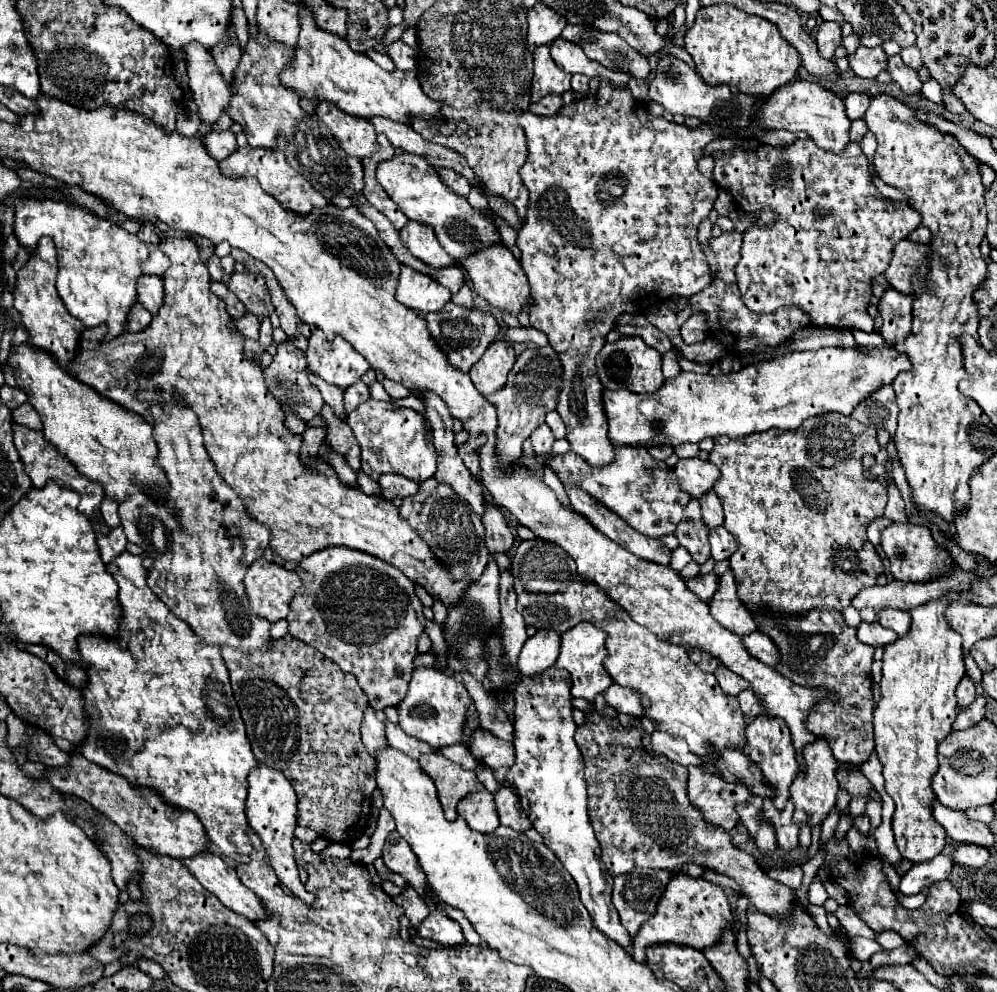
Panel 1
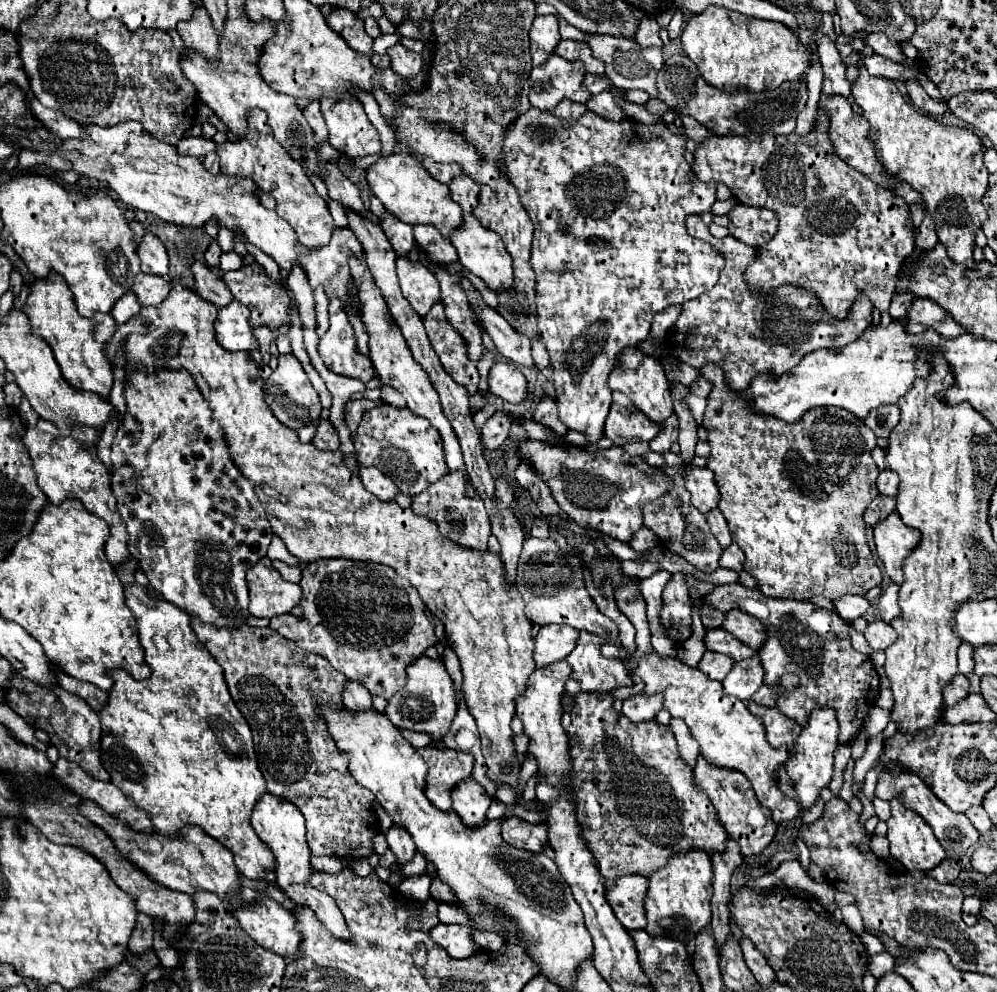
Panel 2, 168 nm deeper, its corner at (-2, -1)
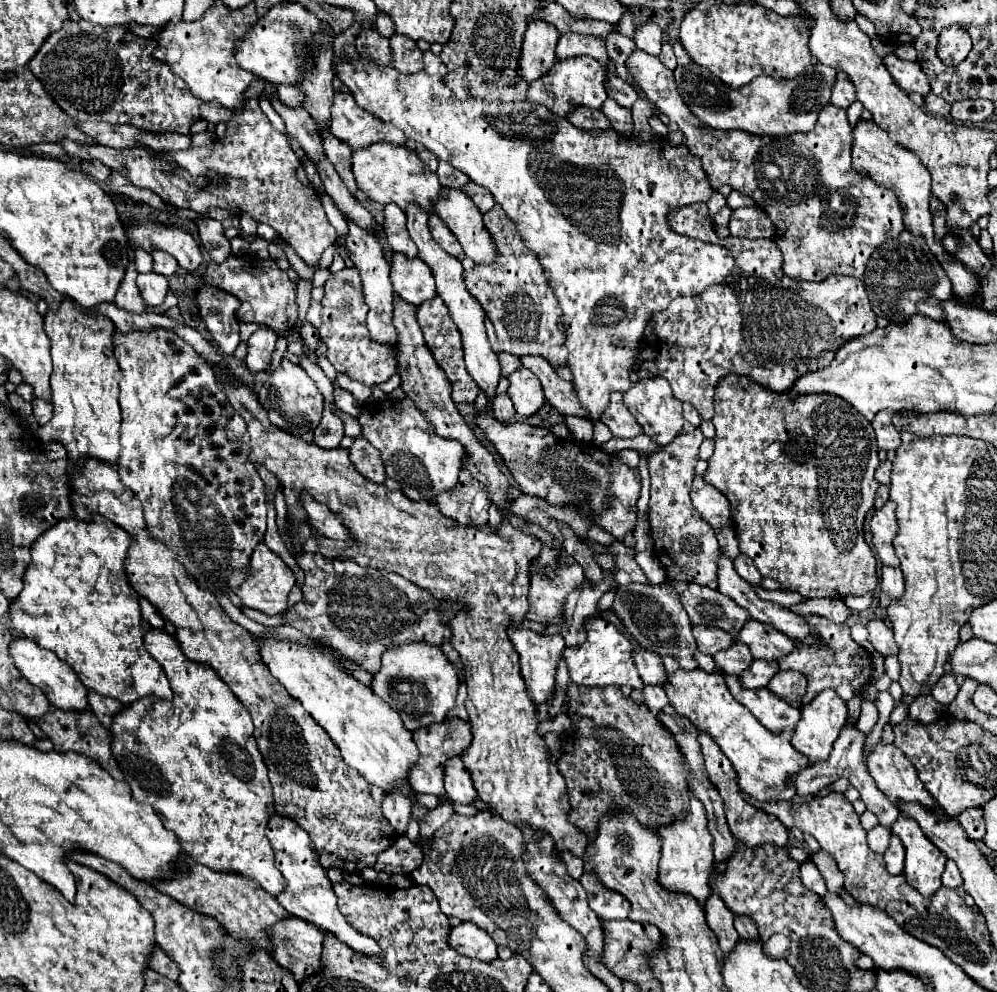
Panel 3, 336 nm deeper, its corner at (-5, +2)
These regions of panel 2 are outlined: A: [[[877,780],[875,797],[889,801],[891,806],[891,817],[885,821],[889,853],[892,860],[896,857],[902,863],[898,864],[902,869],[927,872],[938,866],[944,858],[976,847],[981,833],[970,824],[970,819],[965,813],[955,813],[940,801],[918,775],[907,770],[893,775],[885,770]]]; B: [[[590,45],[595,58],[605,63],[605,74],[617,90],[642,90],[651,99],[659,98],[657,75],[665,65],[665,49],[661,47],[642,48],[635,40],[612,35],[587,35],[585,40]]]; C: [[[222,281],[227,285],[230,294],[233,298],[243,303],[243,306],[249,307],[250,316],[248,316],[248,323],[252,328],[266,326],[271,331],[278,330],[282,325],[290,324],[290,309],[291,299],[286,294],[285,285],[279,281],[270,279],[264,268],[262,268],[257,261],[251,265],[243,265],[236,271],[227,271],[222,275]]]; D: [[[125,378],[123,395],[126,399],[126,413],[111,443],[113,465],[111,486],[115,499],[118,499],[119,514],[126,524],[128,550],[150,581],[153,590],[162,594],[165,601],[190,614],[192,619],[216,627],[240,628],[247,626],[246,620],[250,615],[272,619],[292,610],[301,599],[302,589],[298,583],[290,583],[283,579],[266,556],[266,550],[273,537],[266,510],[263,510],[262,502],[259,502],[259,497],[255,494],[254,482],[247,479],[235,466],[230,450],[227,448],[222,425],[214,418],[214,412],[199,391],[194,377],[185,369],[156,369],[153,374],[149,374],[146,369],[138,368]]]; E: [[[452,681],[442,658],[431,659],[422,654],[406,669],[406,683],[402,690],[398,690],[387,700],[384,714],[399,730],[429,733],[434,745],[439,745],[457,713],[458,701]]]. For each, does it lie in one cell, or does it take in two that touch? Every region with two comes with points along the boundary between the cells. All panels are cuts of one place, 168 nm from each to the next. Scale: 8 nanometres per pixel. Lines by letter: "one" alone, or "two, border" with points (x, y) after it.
A: two, border (889, 801), (898, 795), (902, 803), (927, 824), (948, 855)
B: one
C: one
D: two, border (266, 556), (262, 556), (245, 574), (248, 590), (247, 610), (250, 614)
E: one

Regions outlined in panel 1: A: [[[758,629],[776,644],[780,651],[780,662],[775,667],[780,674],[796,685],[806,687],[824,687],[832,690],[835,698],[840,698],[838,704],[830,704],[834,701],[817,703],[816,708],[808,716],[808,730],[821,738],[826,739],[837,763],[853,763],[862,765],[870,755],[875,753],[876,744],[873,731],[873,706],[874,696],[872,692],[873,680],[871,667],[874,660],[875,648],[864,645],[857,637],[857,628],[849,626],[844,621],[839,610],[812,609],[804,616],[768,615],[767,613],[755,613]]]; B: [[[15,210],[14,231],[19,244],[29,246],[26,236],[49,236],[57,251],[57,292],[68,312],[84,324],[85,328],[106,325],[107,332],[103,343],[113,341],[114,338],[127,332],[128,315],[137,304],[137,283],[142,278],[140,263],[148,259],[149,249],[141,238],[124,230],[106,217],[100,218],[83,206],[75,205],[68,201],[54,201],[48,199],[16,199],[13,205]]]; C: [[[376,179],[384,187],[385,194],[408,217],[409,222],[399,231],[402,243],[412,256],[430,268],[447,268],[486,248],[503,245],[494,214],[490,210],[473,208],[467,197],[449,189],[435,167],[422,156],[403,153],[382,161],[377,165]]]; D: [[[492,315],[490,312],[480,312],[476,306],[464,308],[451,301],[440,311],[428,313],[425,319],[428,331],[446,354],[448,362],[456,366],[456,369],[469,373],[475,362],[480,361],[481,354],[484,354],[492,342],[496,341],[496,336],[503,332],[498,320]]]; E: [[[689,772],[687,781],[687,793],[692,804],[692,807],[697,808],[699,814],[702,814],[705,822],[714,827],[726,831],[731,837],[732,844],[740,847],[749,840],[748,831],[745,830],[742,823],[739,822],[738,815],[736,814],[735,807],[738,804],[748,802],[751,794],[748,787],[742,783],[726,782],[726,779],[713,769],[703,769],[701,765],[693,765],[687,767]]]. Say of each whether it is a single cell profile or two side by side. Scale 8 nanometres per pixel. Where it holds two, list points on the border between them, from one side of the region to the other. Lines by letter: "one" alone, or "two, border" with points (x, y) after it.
A: one
B: one
C: two, border (408, 220), (426, 223), (433, 230), (441, 247), (455, 262)
D: one
E: one

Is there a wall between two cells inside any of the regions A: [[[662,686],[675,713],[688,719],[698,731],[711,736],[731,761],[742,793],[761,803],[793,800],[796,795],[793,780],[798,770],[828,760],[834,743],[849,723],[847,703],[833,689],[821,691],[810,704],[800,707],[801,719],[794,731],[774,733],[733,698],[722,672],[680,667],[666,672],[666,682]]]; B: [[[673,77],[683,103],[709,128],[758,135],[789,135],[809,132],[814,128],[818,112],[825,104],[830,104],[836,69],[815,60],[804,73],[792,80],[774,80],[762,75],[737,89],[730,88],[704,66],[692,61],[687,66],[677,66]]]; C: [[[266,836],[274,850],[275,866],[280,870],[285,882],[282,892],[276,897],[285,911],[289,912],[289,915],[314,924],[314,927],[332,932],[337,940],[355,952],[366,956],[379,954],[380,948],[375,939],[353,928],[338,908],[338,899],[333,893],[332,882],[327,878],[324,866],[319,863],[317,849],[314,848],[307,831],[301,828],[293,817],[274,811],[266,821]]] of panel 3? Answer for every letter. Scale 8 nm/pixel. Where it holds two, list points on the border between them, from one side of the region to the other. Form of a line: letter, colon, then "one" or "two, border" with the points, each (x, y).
A: two, border (792, 731), (790, 743), (804, 759), (806, 765)
B: one
C: one

